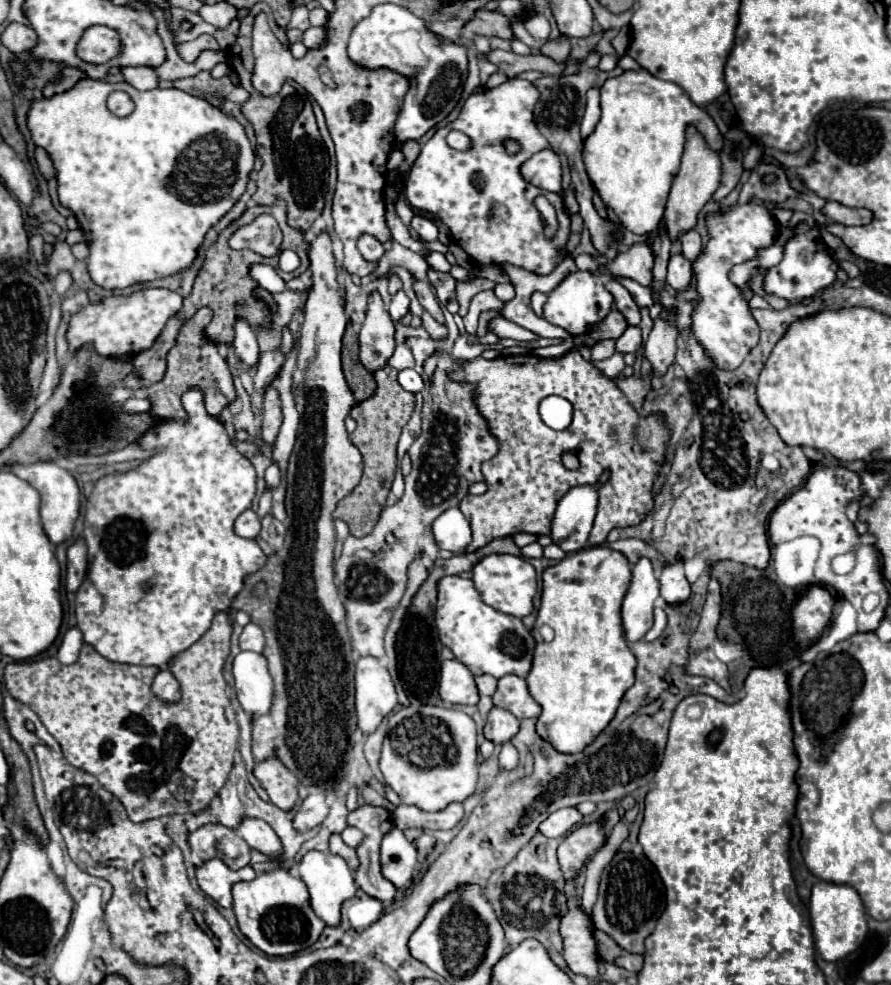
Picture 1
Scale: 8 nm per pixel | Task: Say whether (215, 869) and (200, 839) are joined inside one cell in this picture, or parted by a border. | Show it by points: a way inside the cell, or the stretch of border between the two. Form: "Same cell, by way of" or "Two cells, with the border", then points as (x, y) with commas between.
Two cells, with the border (201, 863), (219, 857), (234, 871), (249, 865)

